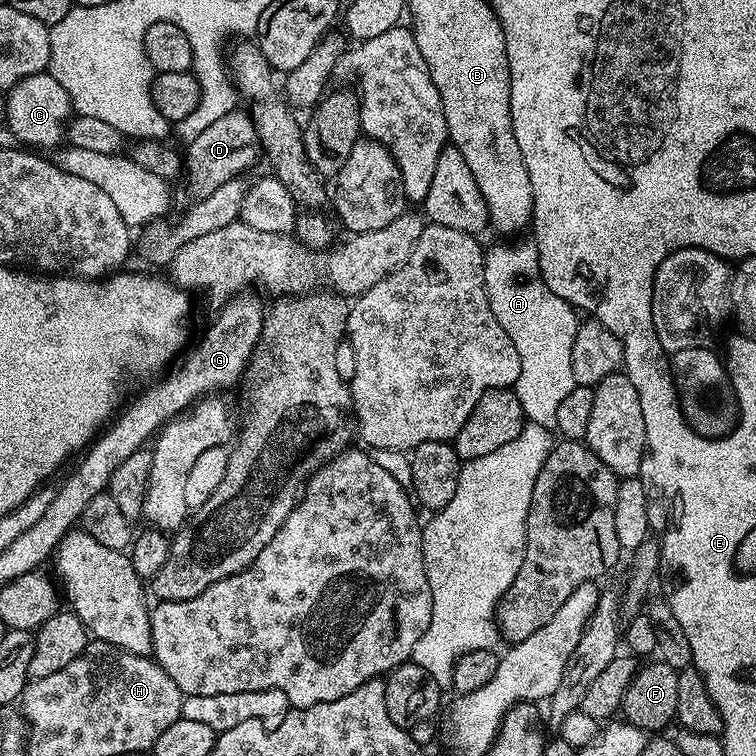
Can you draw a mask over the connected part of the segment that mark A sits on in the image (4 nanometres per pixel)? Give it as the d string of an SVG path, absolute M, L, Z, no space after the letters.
M532 242L489 247L484 254L484 285L498 326L510 334L510 342L520 349L520 373L514 391L518 402L522 402L524 415L531 423L555 429L558 406L570 390L578 387L570 366L578 327L577 309L546 286L540 273L538 250Z

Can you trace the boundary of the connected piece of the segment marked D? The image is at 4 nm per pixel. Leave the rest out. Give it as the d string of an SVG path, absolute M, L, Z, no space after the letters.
M233 110L222 114L218 122L210 122L198 138L194 138L187 145L186 152L186 176L188 181L184 188L188 191L189 201L198 201L212 195L218 186L225 184L227 180L235 180L243 177L244 171L256 160L256 155L261 155L262 149L256 136L256 127L252 117L244 110Z

